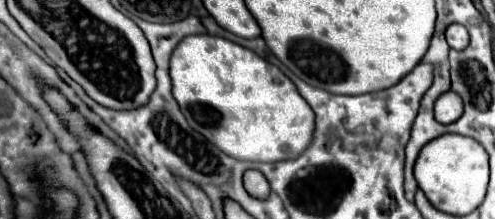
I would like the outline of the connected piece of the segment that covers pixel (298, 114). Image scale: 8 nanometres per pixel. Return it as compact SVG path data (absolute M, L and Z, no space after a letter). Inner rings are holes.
M187 35L171 55L173 97L177 99L187 123L223 153L243 161L283 161L297 157L311 143L315 115L299 95L293 81L275 65L261 59L251 49L215 35Z

